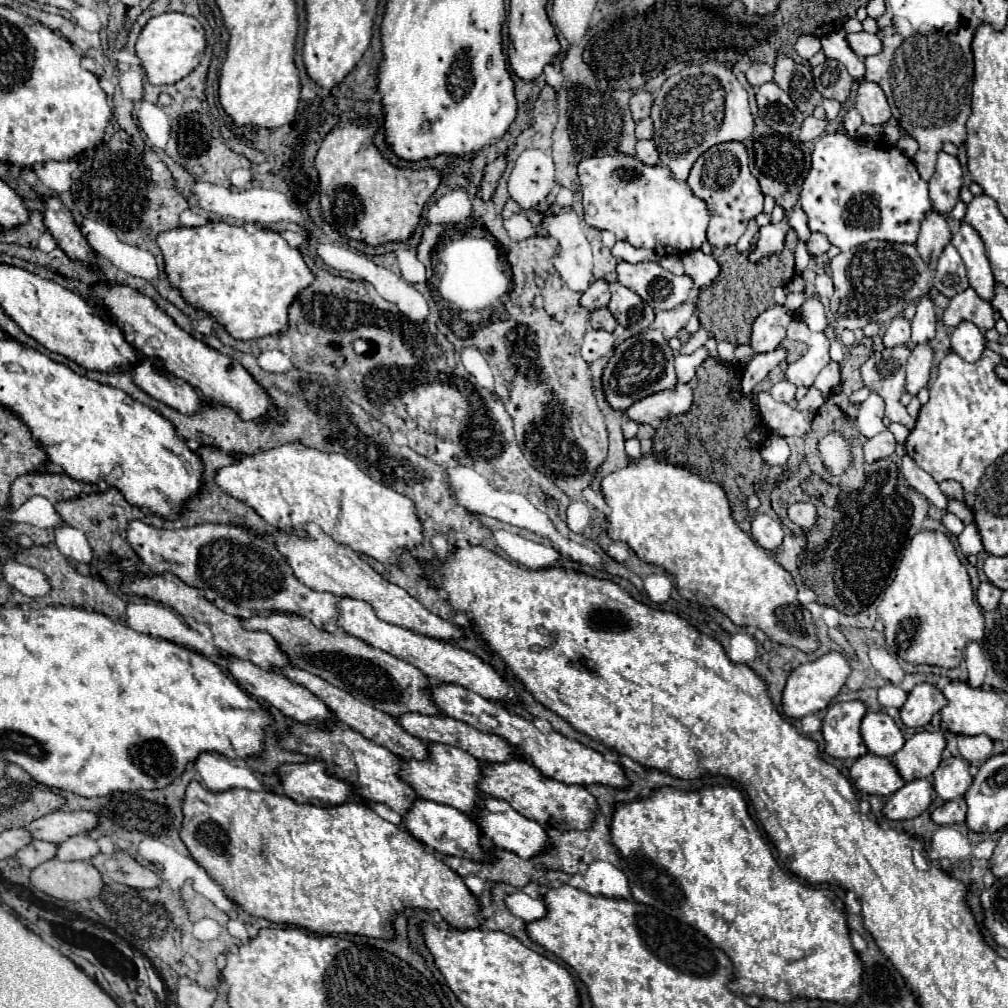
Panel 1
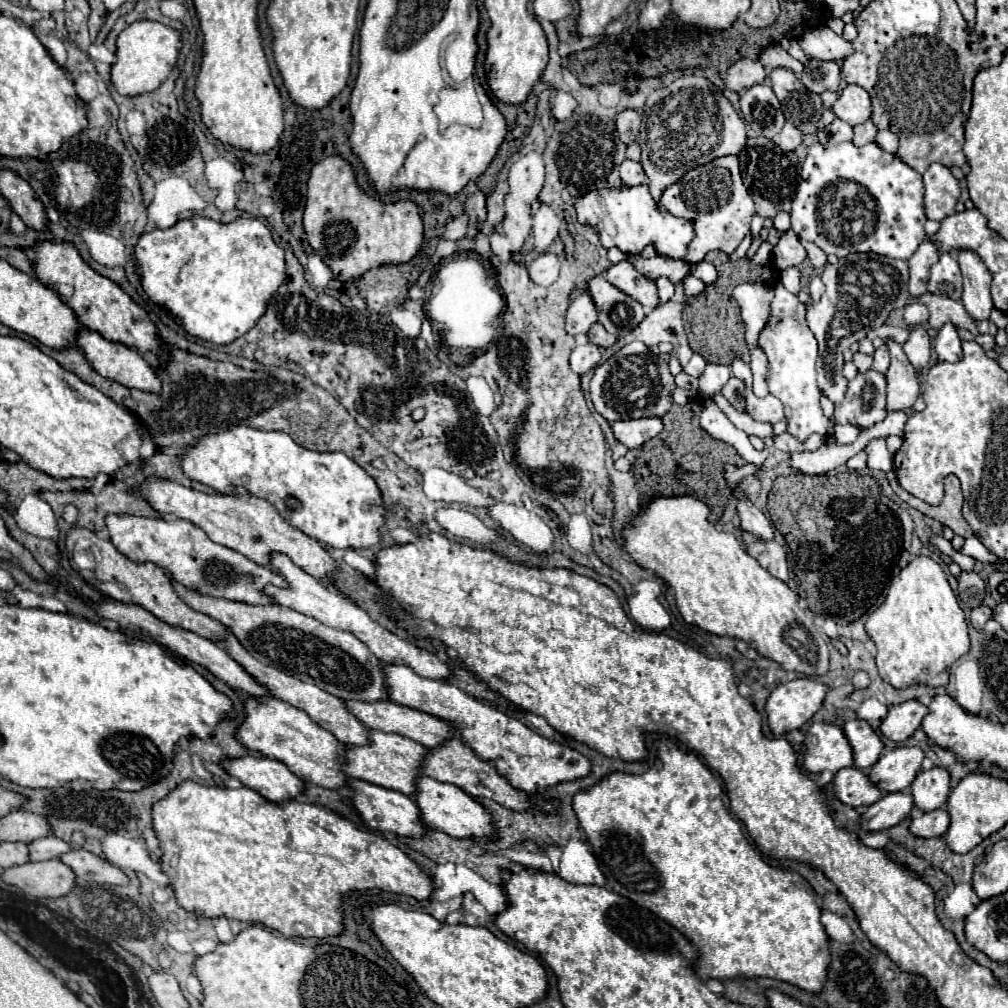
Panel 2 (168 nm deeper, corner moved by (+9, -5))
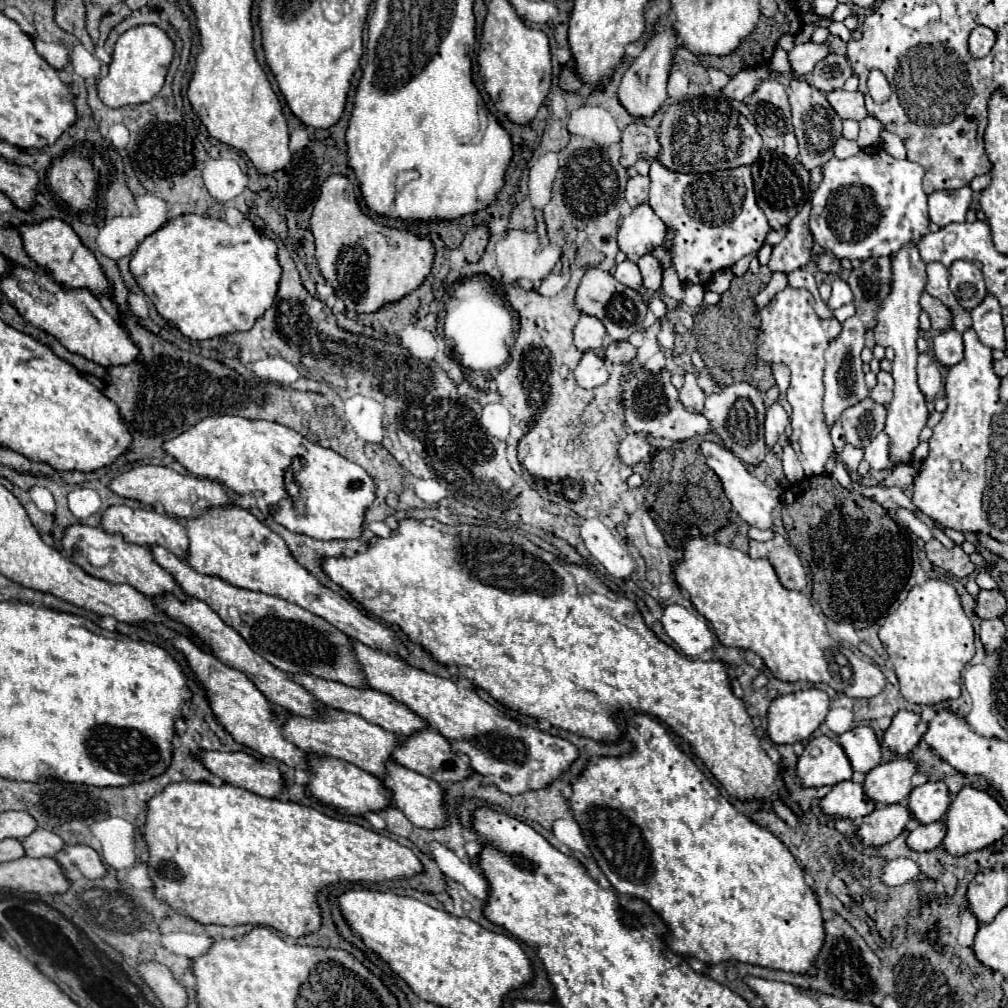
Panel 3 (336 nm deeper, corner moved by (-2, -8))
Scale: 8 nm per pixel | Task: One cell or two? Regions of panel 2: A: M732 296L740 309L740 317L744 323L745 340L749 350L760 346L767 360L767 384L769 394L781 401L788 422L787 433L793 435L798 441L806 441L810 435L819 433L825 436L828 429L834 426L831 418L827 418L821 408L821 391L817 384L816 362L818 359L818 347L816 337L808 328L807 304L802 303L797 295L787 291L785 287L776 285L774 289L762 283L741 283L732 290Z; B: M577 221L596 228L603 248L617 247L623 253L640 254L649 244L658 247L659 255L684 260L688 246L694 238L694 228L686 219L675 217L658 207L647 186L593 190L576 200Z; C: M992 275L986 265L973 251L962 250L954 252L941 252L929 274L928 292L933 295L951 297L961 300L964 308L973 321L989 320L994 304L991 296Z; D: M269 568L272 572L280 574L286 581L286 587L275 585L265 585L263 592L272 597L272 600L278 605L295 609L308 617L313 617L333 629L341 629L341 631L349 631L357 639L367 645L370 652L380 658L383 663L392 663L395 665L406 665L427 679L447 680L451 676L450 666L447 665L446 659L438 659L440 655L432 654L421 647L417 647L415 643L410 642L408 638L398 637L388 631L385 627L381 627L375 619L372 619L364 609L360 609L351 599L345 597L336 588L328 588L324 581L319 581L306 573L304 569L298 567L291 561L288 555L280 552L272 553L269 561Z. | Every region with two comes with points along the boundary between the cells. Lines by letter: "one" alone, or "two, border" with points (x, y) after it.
A: two, border (773, 289), (768, 305), (768, 315), (758, 335), (757, 345)
B: one
C: two, border (956, 253), (962, 278), (961, 299)
D: one

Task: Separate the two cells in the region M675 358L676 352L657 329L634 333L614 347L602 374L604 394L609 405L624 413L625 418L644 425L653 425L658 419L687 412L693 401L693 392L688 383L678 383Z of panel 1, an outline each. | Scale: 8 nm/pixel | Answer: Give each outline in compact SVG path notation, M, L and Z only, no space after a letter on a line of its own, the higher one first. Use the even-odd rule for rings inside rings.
M657 329L634 333L614 347L602 374L604 394L609 405L618 412L625 413L637 400L676 387L678 381L674 367L675 358L676 352L670 348L665 336Z
M677 383L676 387L655 392L637 400L624 413L625 418L641 424L653 425L658 419L677 416L687 412L693 401L693 392L688 383Z

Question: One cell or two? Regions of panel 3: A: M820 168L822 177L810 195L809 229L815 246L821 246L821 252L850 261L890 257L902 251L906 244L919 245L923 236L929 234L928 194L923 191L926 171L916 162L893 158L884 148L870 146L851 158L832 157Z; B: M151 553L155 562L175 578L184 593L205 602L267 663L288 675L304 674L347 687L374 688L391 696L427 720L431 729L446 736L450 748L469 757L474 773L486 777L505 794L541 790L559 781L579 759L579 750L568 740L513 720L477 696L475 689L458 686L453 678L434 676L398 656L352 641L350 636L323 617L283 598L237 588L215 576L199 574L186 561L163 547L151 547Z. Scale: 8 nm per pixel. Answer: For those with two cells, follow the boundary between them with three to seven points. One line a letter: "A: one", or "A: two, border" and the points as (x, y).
A: one
B: two, border (354, 641), (352, 645), (353, 652), (361, 662), (362, 670), (370, 687)

